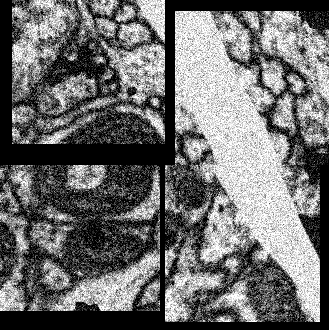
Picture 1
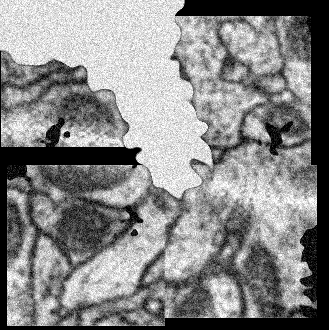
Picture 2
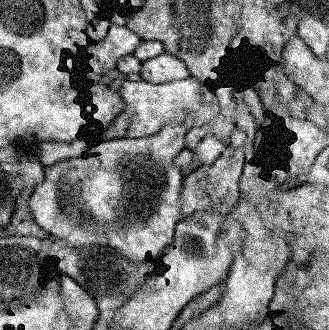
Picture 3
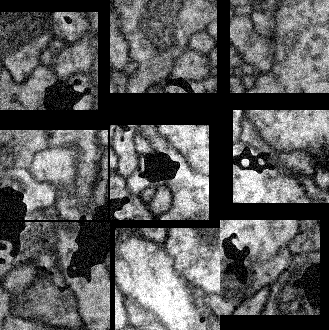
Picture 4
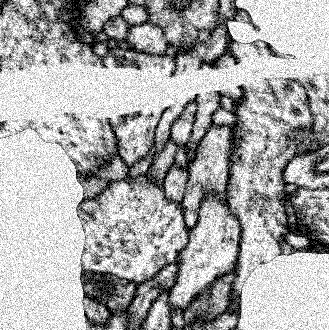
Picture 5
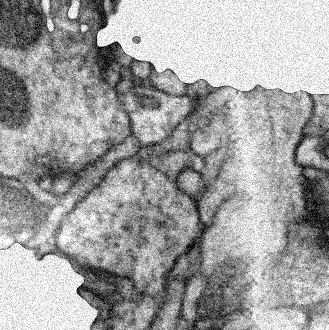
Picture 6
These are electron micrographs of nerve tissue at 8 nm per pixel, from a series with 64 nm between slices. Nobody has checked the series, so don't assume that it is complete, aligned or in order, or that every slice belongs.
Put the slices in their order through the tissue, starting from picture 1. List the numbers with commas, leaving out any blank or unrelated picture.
1, 2, 3, 4, 5, 6

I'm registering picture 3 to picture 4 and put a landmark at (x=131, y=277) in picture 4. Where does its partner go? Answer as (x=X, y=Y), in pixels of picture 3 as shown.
(x=219, y=250)

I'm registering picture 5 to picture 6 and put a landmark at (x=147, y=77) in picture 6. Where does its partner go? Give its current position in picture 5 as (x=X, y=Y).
(x=123, y=37)

